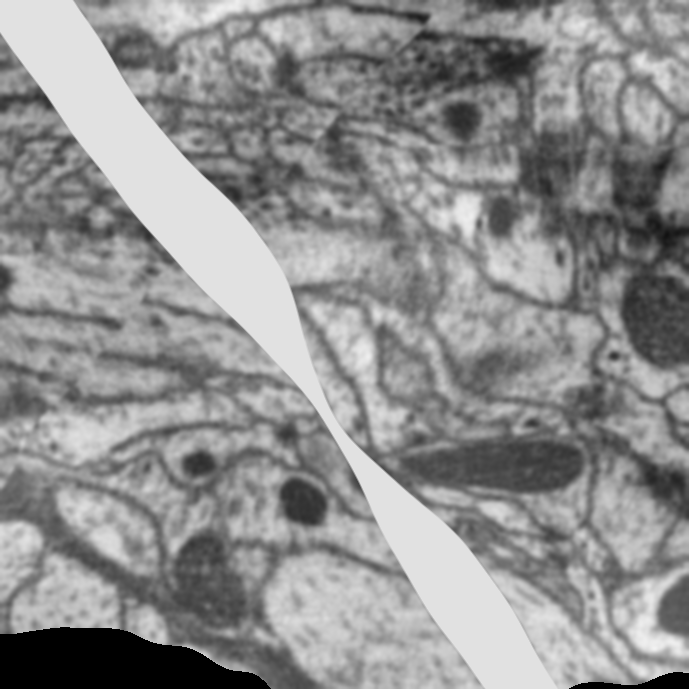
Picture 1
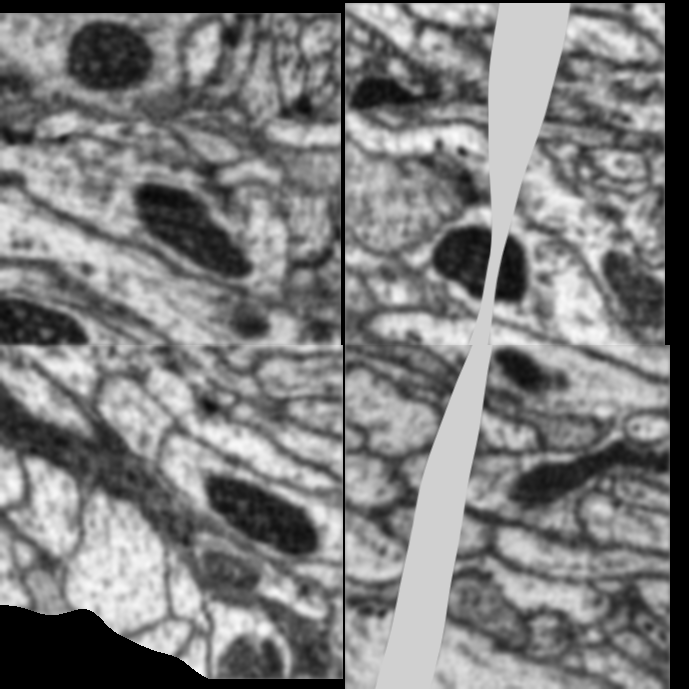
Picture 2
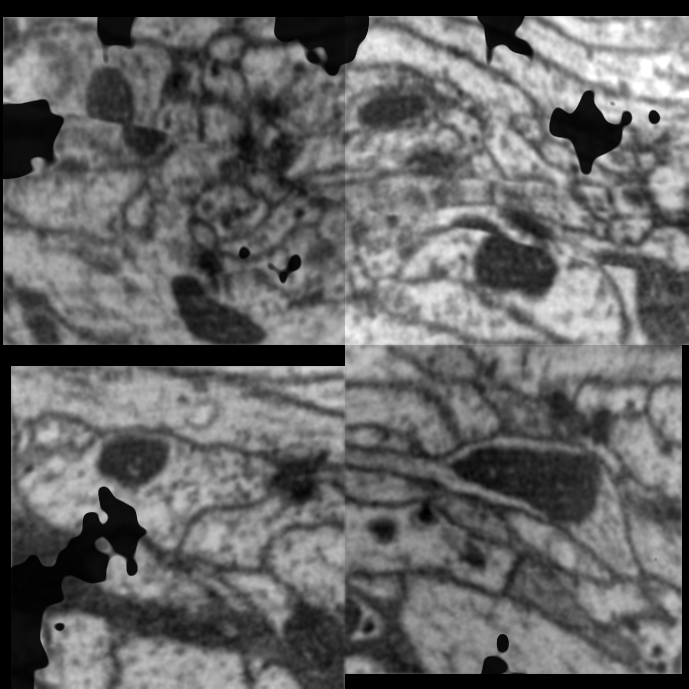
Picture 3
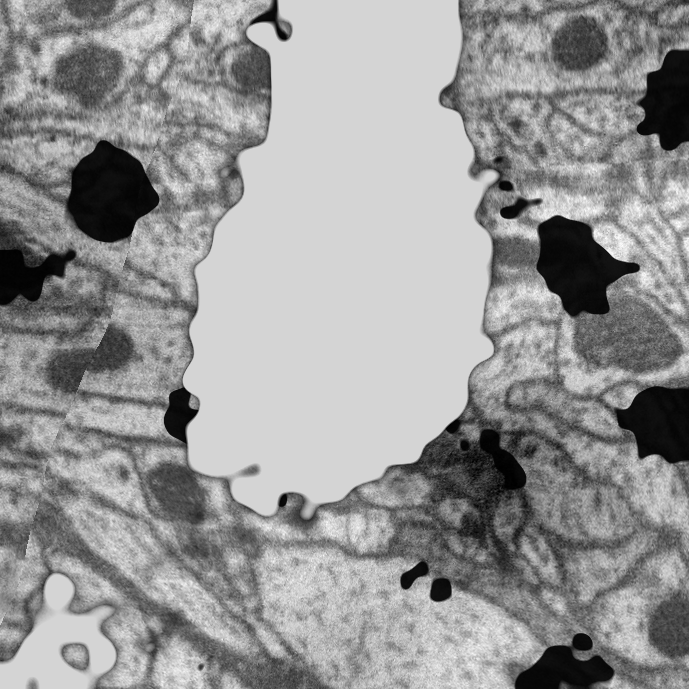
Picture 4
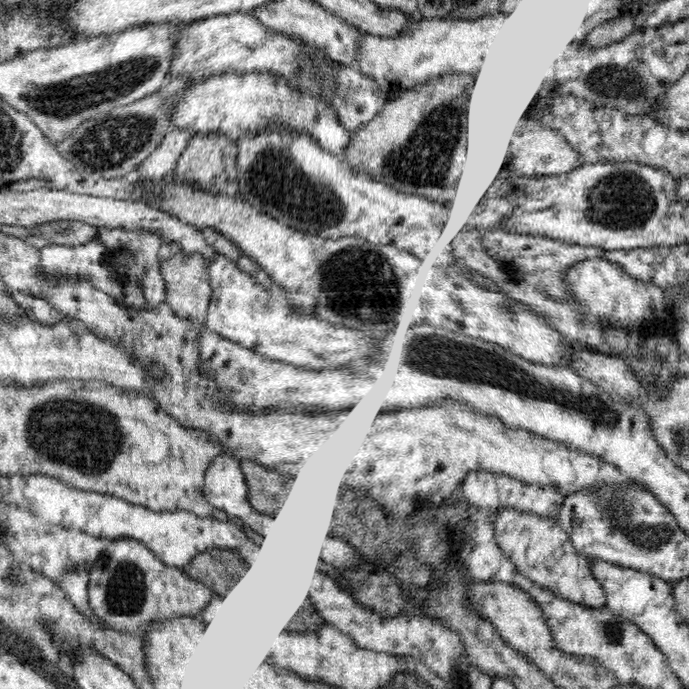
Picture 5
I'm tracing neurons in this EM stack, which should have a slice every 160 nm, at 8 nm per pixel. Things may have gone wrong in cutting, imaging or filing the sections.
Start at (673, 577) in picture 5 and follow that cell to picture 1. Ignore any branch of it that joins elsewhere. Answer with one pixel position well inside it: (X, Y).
(665, 325)

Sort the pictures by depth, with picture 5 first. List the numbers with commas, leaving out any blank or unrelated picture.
5, 4, 1, 3, 2

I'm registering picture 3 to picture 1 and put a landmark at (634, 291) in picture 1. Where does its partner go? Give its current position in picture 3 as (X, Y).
(658, 300)

